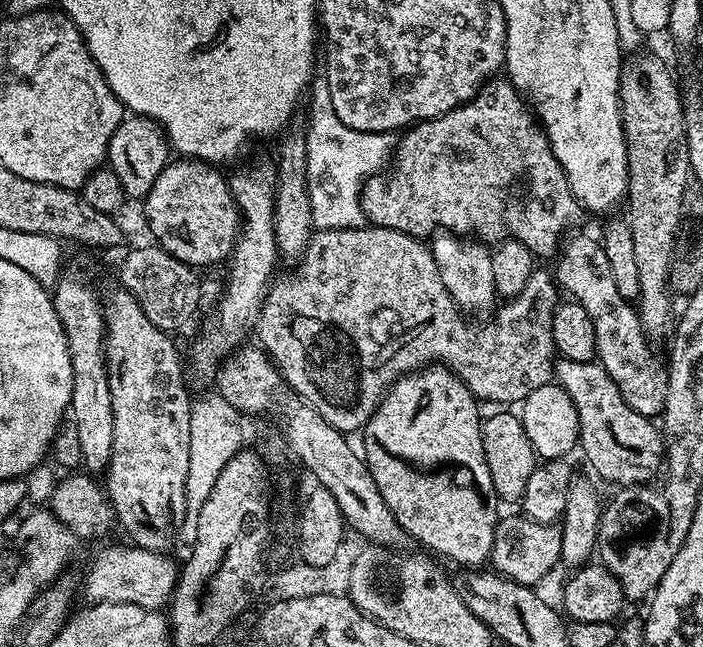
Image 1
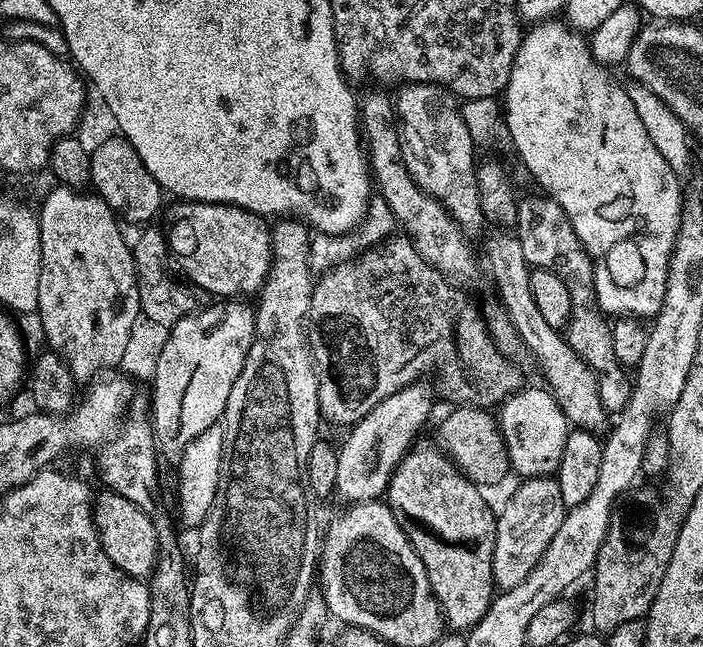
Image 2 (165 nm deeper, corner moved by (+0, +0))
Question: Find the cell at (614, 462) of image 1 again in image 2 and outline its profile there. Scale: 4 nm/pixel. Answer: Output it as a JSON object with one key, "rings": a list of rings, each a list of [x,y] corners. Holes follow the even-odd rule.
{"rings":[[[492,230],[484,240],[484,252],[488,255],[488,268],[492,271],[492,280],[496,283],[496,292],[500,295],[499,307],[514,322],[514,330],[522,338],[529,353],[540,362],[549,391],[558,402],[558,406],[566,414],[569,425],[586,428],[590,432],[599,433],[604,424],[606,413],[600,395],[596,376],[588,369],[588,363],[581,356],[574,354],[567,339],[542,318],[538,305],[534,302],[534,290],[530,290],[530,274],[532,268],[522,254],[520,239],[512,230]]]}

